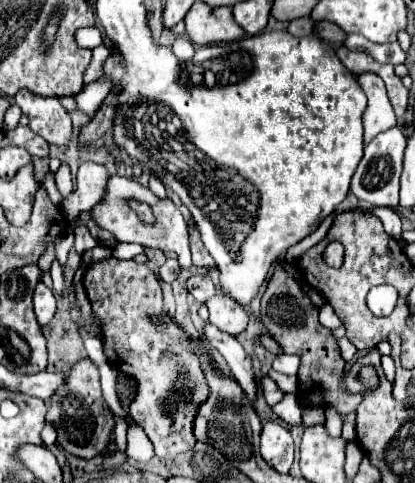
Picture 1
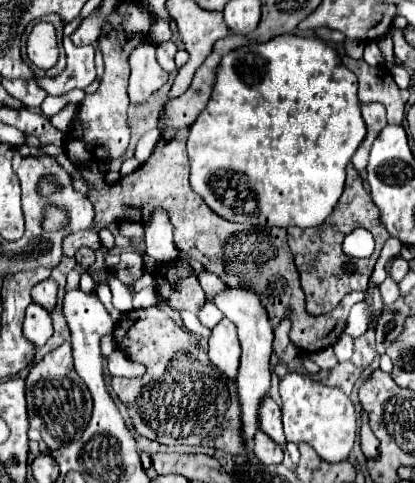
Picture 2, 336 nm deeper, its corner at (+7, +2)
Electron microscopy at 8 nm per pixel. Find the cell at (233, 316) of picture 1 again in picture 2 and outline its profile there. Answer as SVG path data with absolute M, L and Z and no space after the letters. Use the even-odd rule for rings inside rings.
M225 318L215 328L211 328L209 358L221 372L225 372L225 376L235 380L239 368L239 356L241 356L241 346L237 340L237 330Z

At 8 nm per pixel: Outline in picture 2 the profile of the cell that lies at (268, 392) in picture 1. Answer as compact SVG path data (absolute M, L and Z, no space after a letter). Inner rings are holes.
M287 372L279 382L279 392L283 400L285 436L289 442L311 444L327 462L341 462L351 454L357 436L357 414L351 398L343 390L321 384L299 372Z

